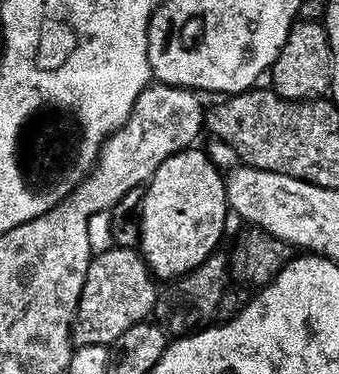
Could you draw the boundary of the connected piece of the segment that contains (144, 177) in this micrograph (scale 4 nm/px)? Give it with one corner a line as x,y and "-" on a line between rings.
151,84
139,96
127,124
123,124
121,130
108,135
107,141
101,147
99,161
93,175
94,178
86,177
83,182
85,198
89,201
90,211
93,214
110,213
115,211
117,205
128,196
132,190
140,191
148,187
152,182
155,172
171,156
181,154
185,150
198,145
197,137
203,134
205,130
206,107
201,107
202,99
192,90
180,90
177,86
162,86
160,84

